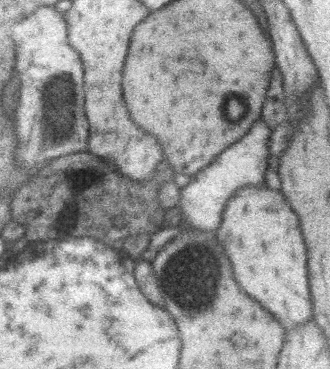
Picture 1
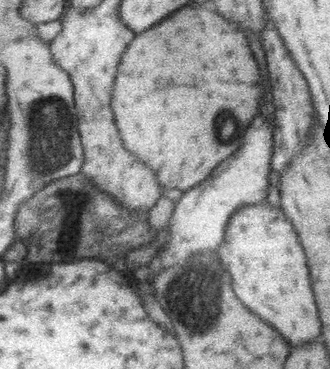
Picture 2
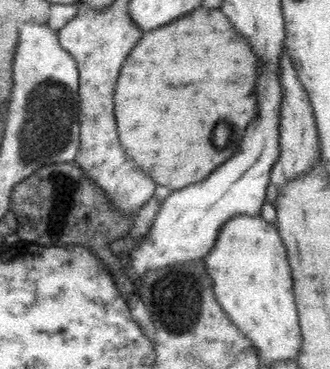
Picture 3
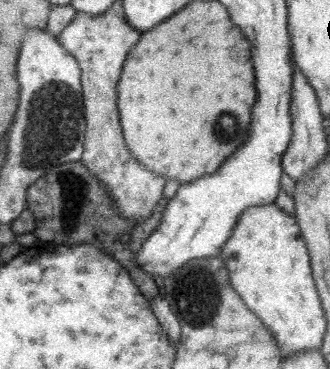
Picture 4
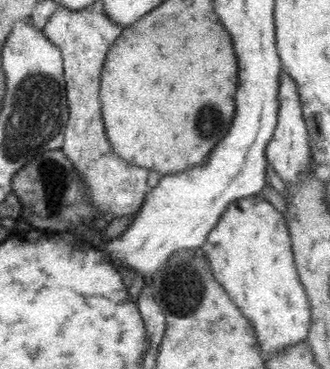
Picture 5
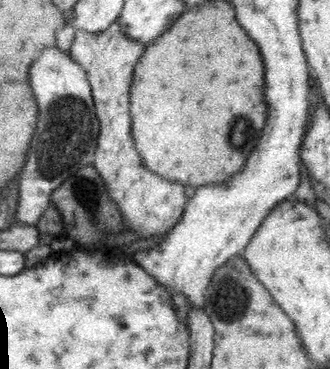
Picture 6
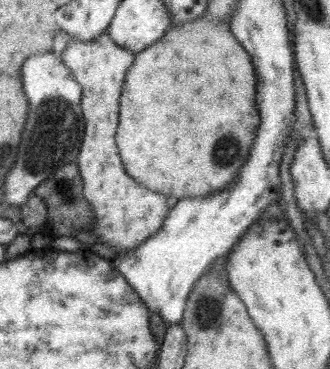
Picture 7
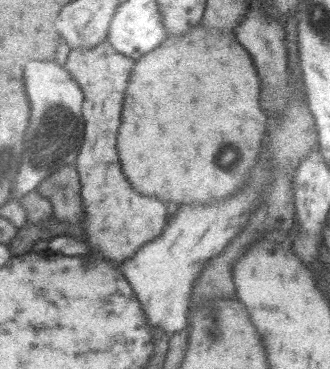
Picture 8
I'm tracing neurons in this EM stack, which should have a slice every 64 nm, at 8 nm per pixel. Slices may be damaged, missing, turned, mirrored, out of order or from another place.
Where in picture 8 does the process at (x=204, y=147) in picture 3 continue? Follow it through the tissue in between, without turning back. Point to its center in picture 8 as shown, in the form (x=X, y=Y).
(x=187, y=101)

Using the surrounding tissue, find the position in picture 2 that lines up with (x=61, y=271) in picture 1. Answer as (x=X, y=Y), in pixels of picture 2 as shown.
(x=62, y=291)

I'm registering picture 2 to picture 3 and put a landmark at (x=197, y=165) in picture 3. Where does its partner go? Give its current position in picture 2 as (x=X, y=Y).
(x=201, y=166)

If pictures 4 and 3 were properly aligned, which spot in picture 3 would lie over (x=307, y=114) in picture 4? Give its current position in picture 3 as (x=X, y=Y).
(x=301, y=133)

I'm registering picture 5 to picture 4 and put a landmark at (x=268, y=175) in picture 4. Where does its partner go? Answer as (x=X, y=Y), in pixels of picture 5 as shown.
(x=251, y=163)

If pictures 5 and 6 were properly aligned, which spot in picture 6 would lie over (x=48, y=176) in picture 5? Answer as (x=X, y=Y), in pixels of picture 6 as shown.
(x=83, y=192)

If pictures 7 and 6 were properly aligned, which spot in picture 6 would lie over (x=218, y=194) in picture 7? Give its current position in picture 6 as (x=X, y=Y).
(x=236, y=186)

